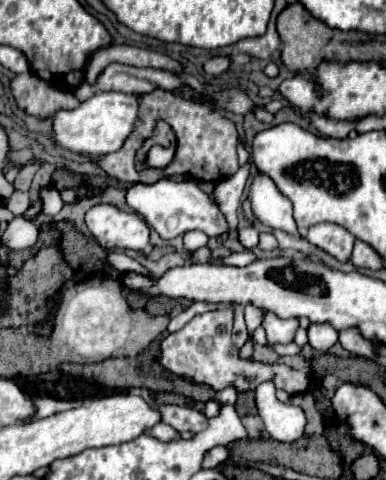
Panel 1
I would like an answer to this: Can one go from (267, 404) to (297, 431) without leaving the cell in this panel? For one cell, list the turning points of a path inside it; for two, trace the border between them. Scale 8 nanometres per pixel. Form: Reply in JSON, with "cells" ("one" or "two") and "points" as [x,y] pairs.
{"cells":"one","points":[[283,414]]}

